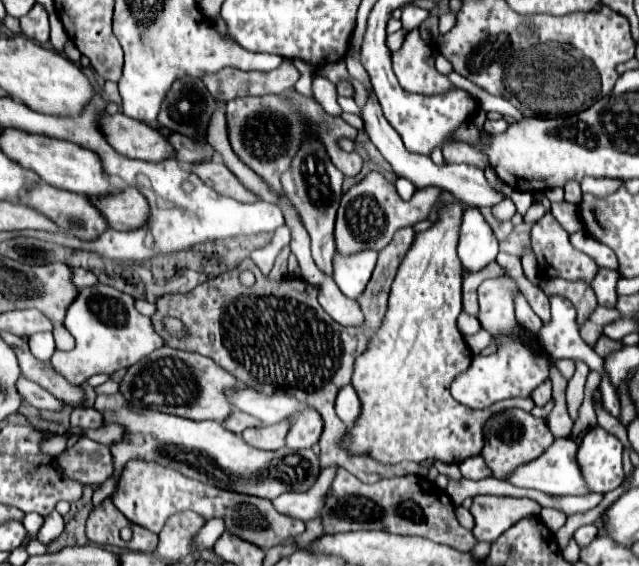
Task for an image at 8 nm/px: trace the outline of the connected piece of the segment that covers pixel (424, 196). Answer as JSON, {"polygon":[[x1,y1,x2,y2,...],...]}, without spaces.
{"polygon":[[369,172,361,182,351,186,341,200,337,222,335,222,335,242,339,254,357,254,363,250,381,252,399,228,415,226,417,222,429,218,431,210,439,204,441,190,435,186,417,190,411,200,401,200,395,184,389,182,381,172]]}

